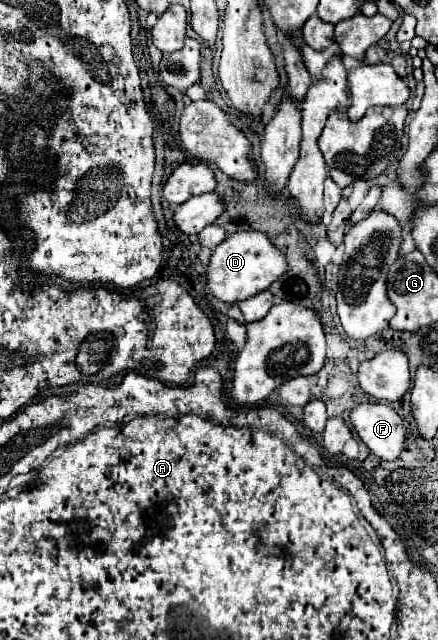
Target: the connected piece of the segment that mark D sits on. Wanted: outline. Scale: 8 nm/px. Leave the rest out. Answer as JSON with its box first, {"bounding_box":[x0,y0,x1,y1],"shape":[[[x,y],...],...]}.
{"bounding_box":[207,232,287,304],"shape":[[[237,232],[225,238],[213,250],[207,266],[207,288],[217,300],[235,304],[267,290],[269,284],[275,282],[285,270],[287,262],[283,254],[269,242],[263,232]]]}

